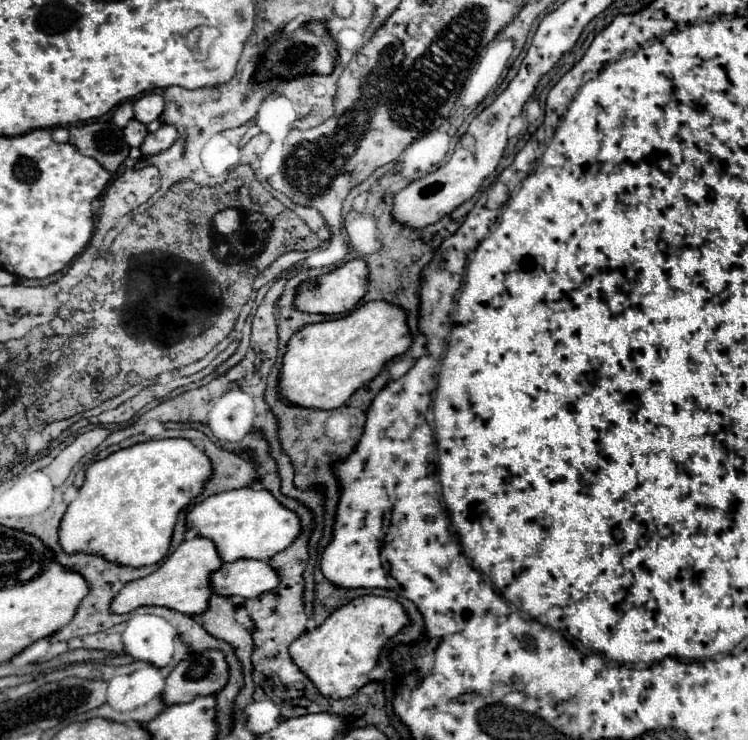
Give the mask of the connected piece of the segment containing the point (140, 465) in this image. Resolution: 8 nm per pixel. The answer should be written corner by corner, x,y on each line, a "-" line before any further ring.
154,439
120,449
88,467
80,495
60,523
60,545
68,553
98,553
120,565
154,565
172,545
180,511
202,493
210,477
208,455
190,439

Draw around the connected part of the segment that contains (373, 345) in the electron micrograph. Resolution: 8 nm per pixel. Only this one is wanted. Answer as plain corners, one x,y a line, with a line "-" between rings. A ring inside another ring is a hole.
370,301
346,317
308,325
294,333
284,355
280,395
290,405
310,409
336,409
344,405
356,389
370,383
384,365
406,353
412,335
406,323
406,311
388,301

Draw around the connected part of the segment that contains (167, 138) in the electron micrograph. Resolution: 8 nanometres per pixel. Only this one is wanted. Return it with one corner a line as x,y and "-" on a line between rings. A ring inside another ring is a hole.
162,125
156,133
150,133
146,137
146,141
142,143
142,153
148,157
148,155
156,155
156,153
162,153
166,151
174,141
178,139
178,131
172,127
172,125

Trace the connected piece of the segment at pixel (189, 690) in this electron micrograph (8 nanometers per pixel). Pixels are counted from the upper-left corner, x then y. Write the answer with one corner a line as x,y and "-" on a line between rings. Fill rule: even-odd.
208,649
180,661
166,679
164,703
190,703
198,695
214,695
228,683
226,655

